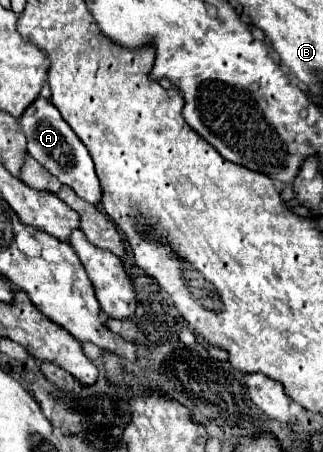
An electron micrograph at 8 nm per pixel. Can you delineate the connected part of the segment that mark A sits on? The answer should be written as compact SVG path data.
M39 96L19 118L19 126L21 132L27 138L27 152L39 162L43 164L53 176L57 176L63 184L71 186L79 198L97 204L101 198L101 186L99 180L95 176L95 168L93 168L93 160L87 152L87 148L83 146L83 142L77 138L77 134L69 128L69 124L63 120L63 116L59 114L59 110L45 100L43 96Z

